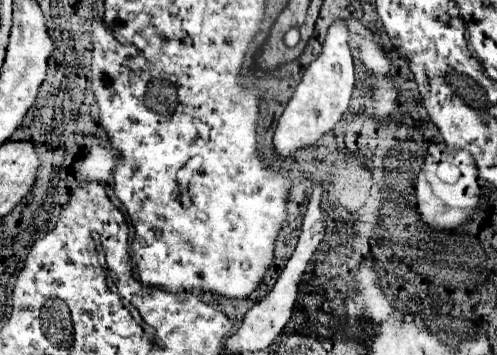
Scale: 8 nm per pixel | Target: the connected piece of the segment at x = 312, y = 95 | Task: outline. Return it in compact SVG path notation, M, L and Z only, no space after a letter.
M334 22L328 30L320 56L304 70L302 82L298 84L294 96L290 98L286 110L278 120L278 126L274 130L274 154L278 158L294 156L298 150L316 144L324 134L328 134L346 112L352 88L354 64L348 48L348 30L344 22Z

